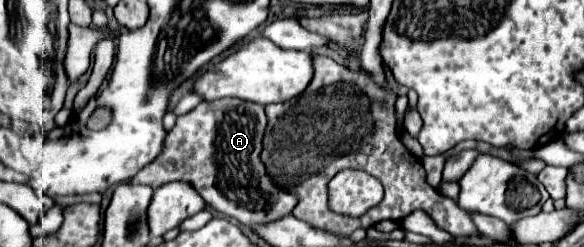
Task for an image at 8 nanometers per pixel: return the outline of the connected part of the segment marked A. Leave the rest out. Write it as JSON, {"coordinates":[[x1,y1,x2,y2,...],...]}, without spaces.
{"coordinates":[[220,98,214,102,200,102,192,112,176,118,174,128,166,134,162,152,156,156,156,160,146,164,146,168,142,168,132,182,150,184,152,188,158,188,166,182,176,182,176,180,188,182,198,190,198,194,206,200,206,204,210,204,214,210,226,216,236,218,244,226,254,228,256,224,268,224,270,220,288,216,298,200,296,196,274,186,270,176,266,176,264,164,260,162,264,130,266,130,266,114,264,114,264,106,260,104,238,100,238,98]]}

